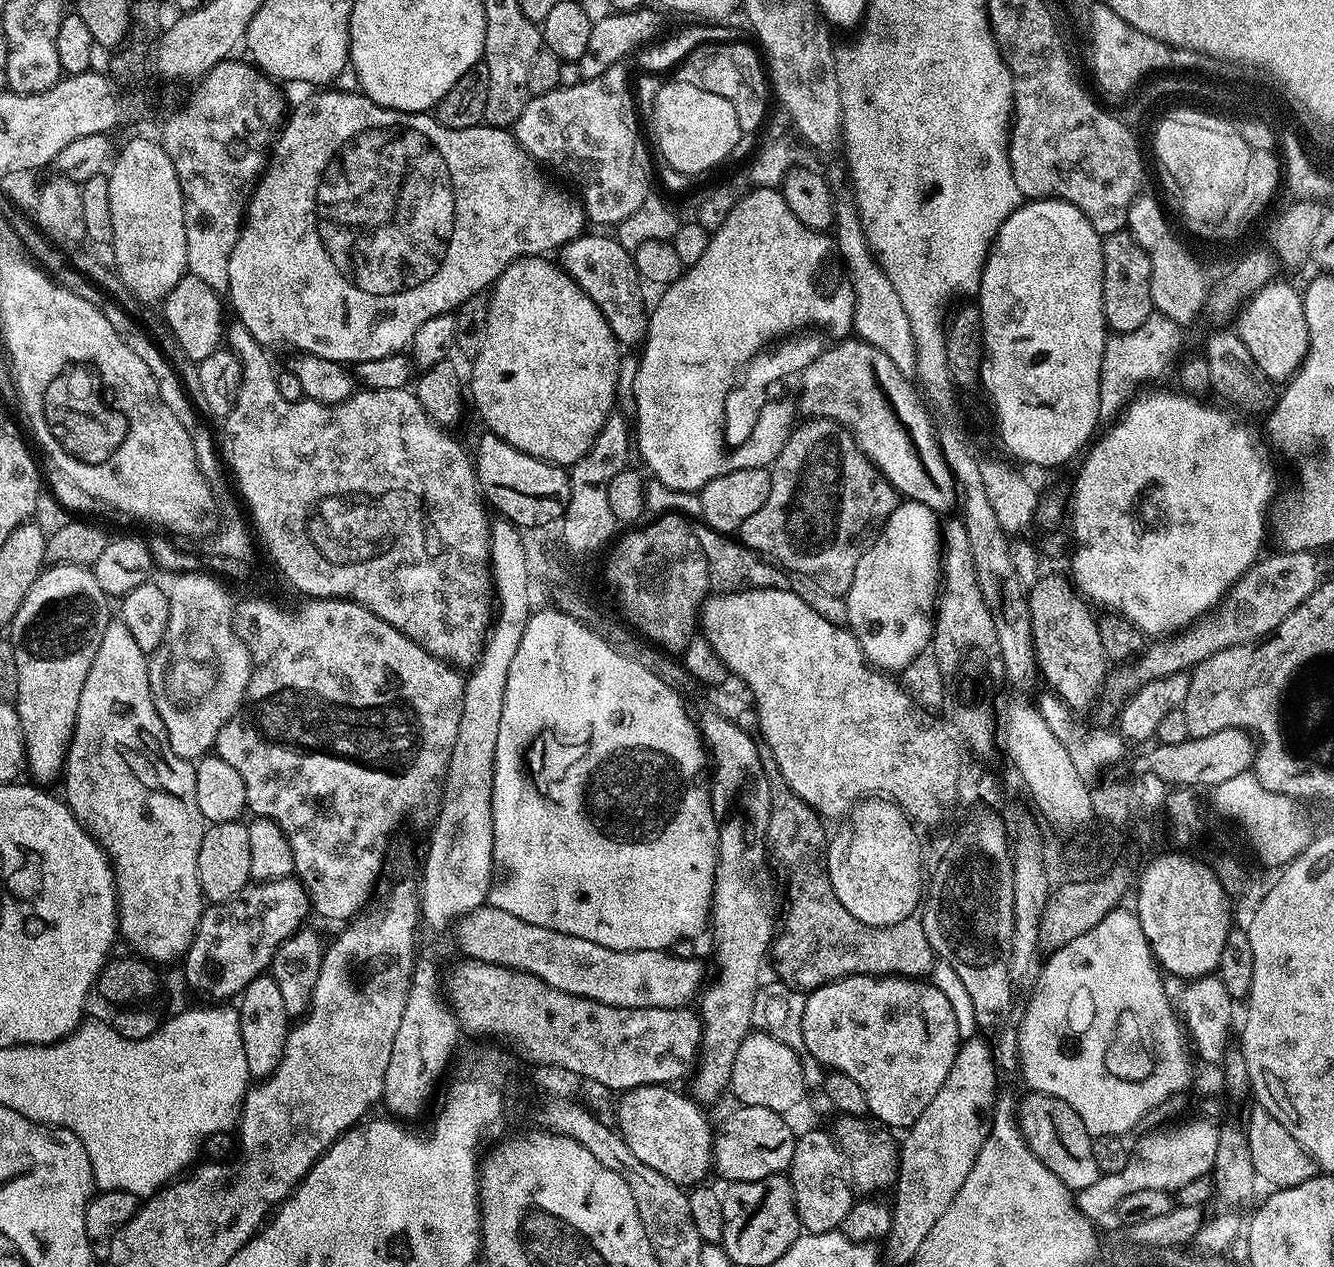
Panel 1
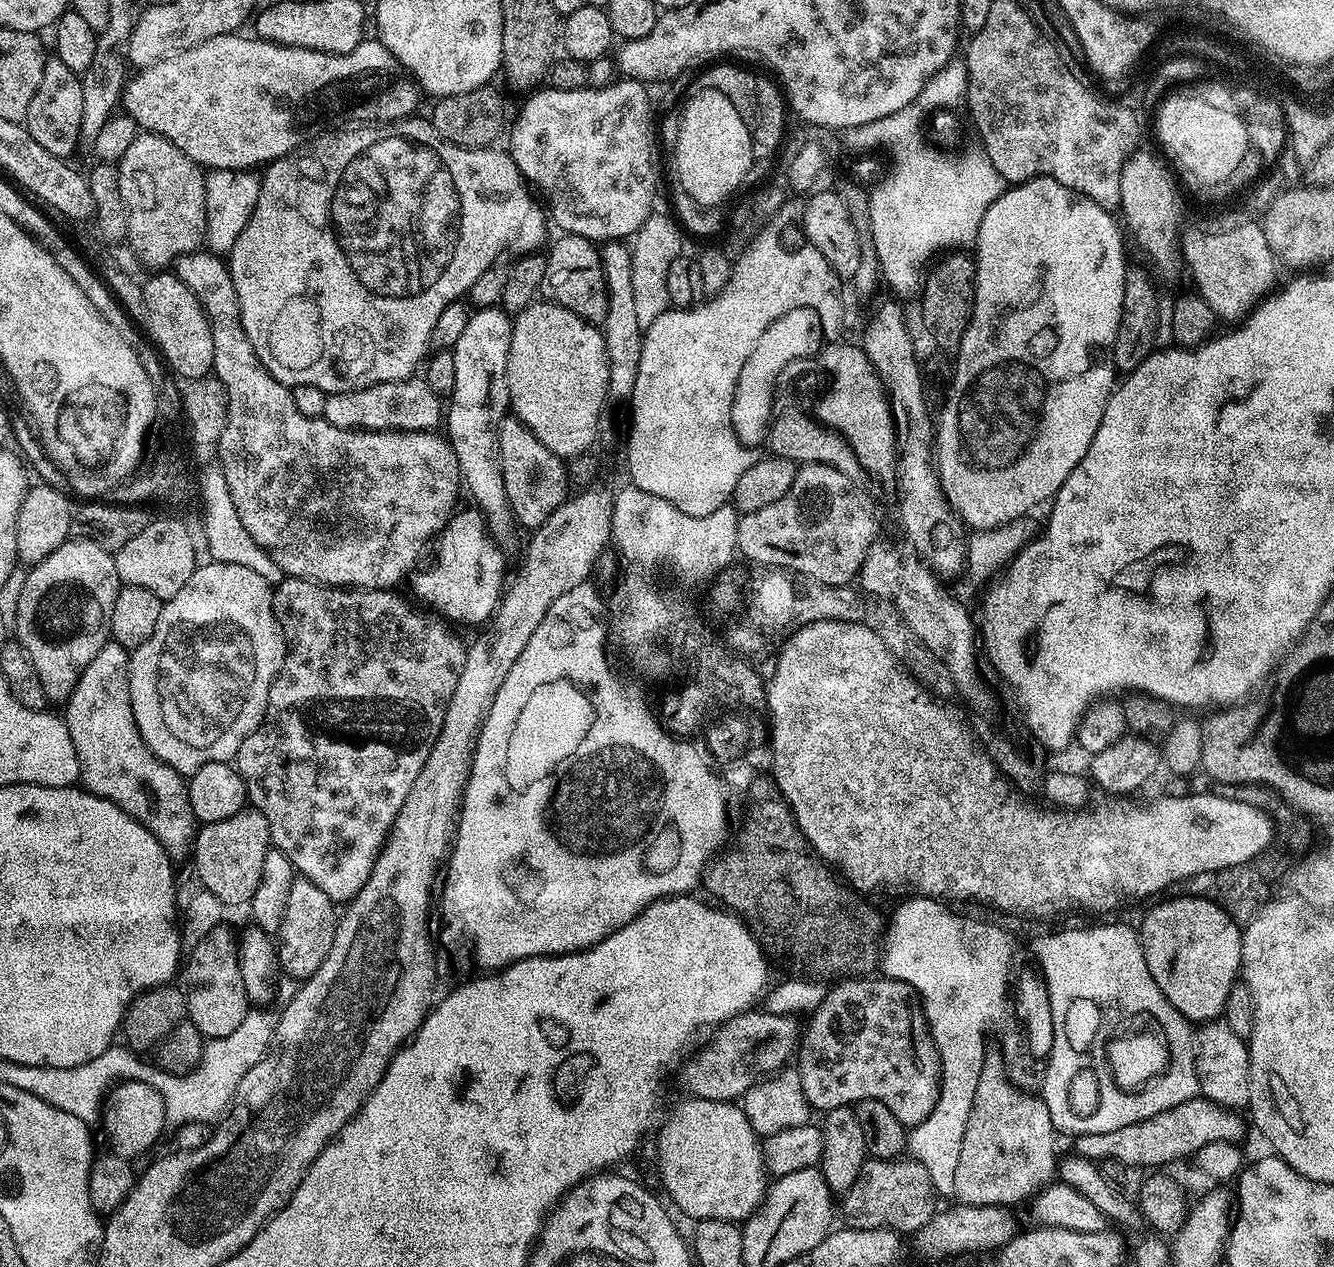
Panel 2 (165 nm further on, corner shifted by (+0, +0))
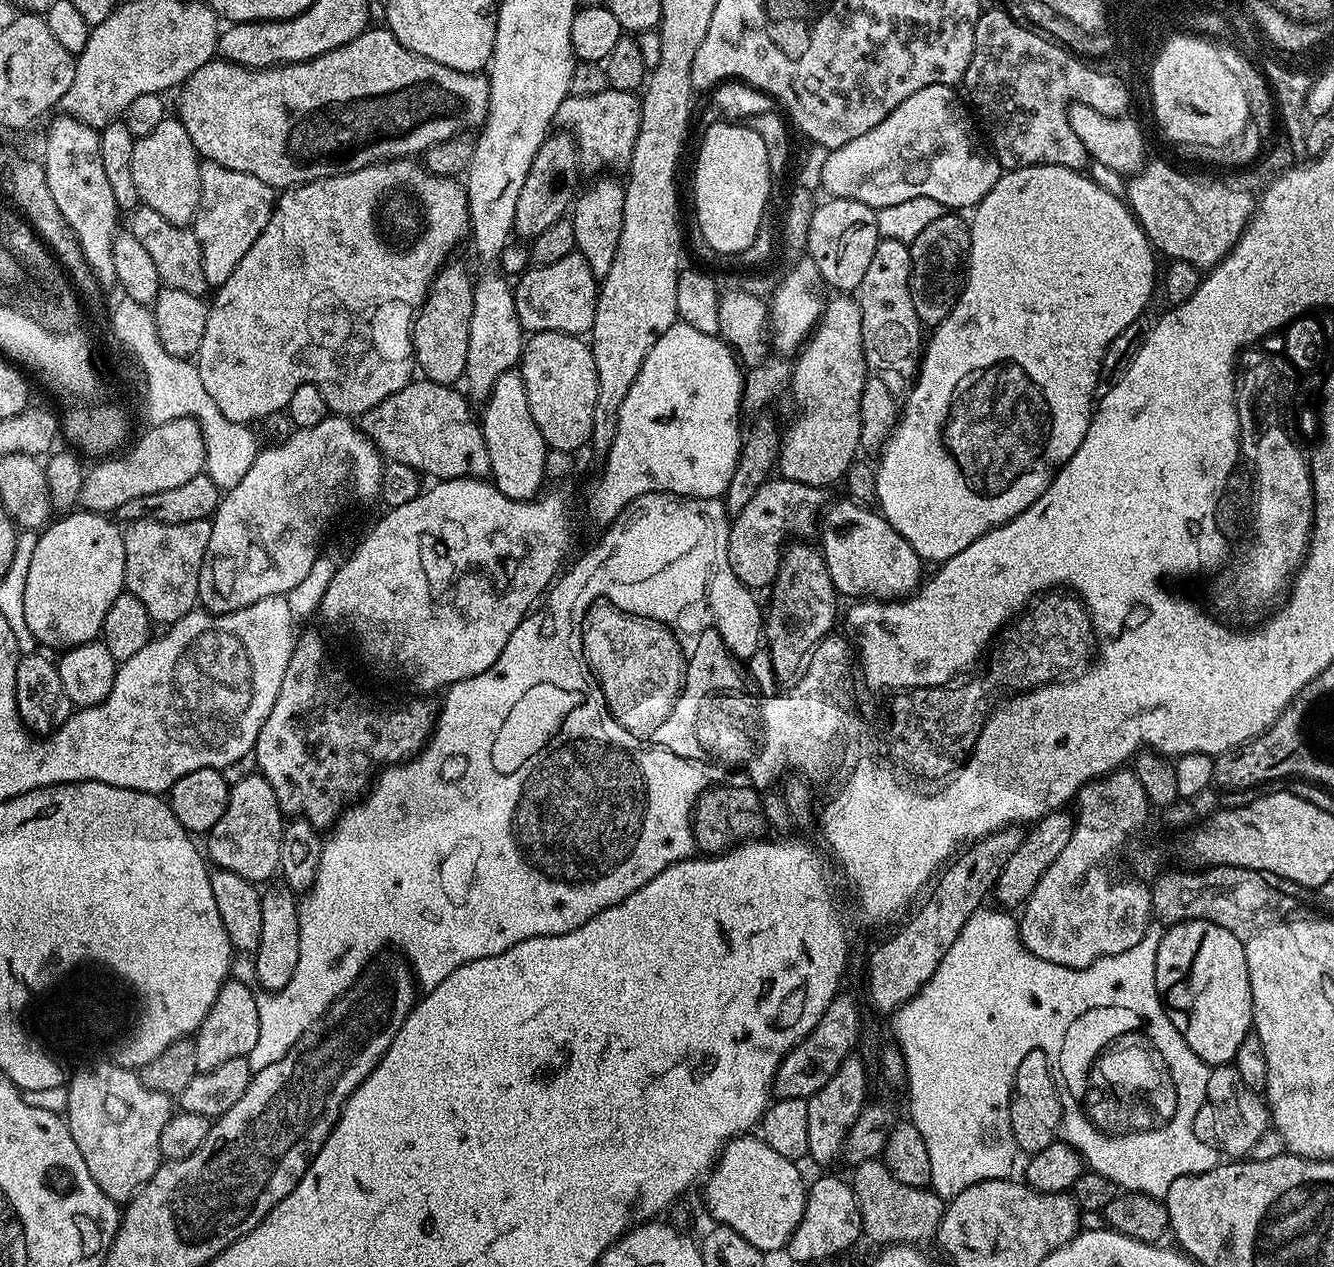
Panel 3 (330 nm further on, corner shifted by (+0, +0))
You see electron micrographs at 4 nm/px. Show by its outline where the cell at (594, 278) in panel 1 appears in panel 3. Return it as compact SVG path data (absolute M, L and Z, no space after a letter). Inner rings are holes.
M574 251L550 266L532 266L515 281L514 295L518 322L525 333L565 332L583 337L591 333L596 313L598 278L590 270L590 262Z

